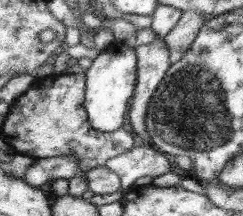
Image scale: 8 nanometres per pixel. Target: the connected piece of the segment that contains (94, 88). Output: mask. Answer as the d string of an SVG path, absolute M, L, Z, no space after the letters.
M115 41L93 60L84 77L86 87L83 106L91 128L102 133L112 133L123 127L137 81L135 49Z

